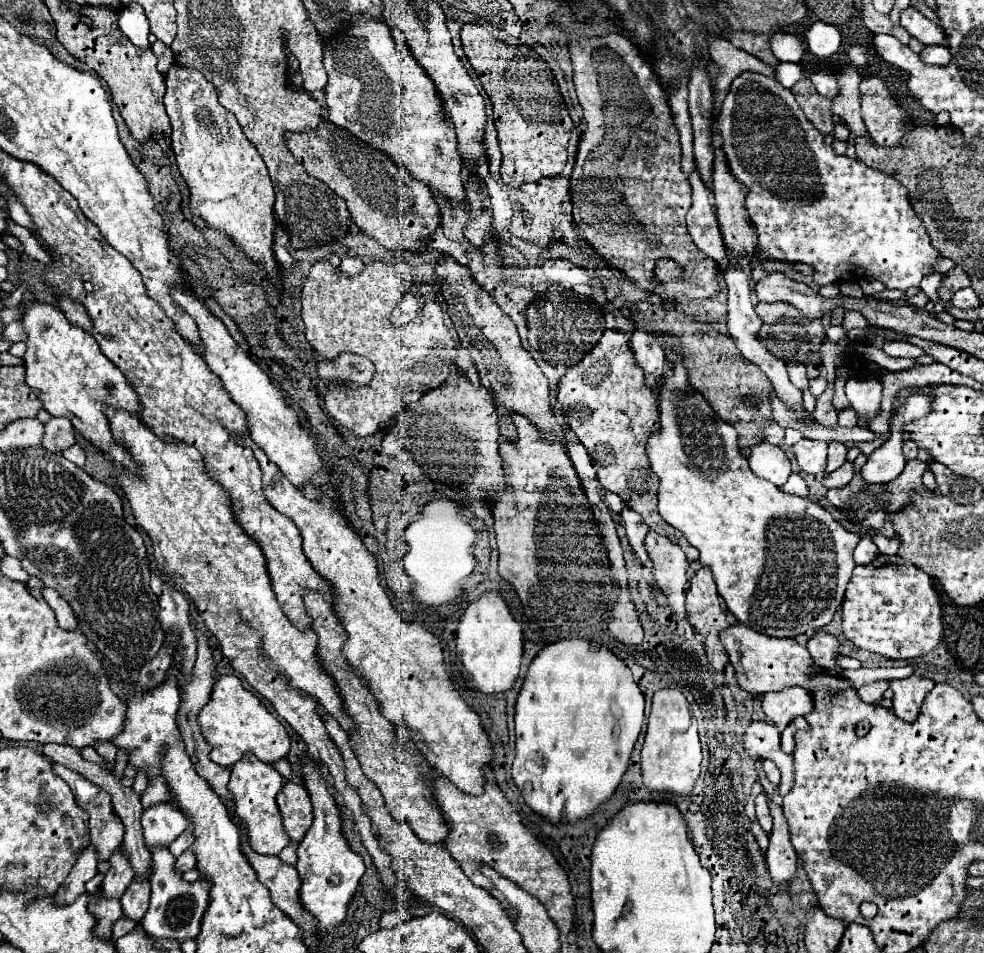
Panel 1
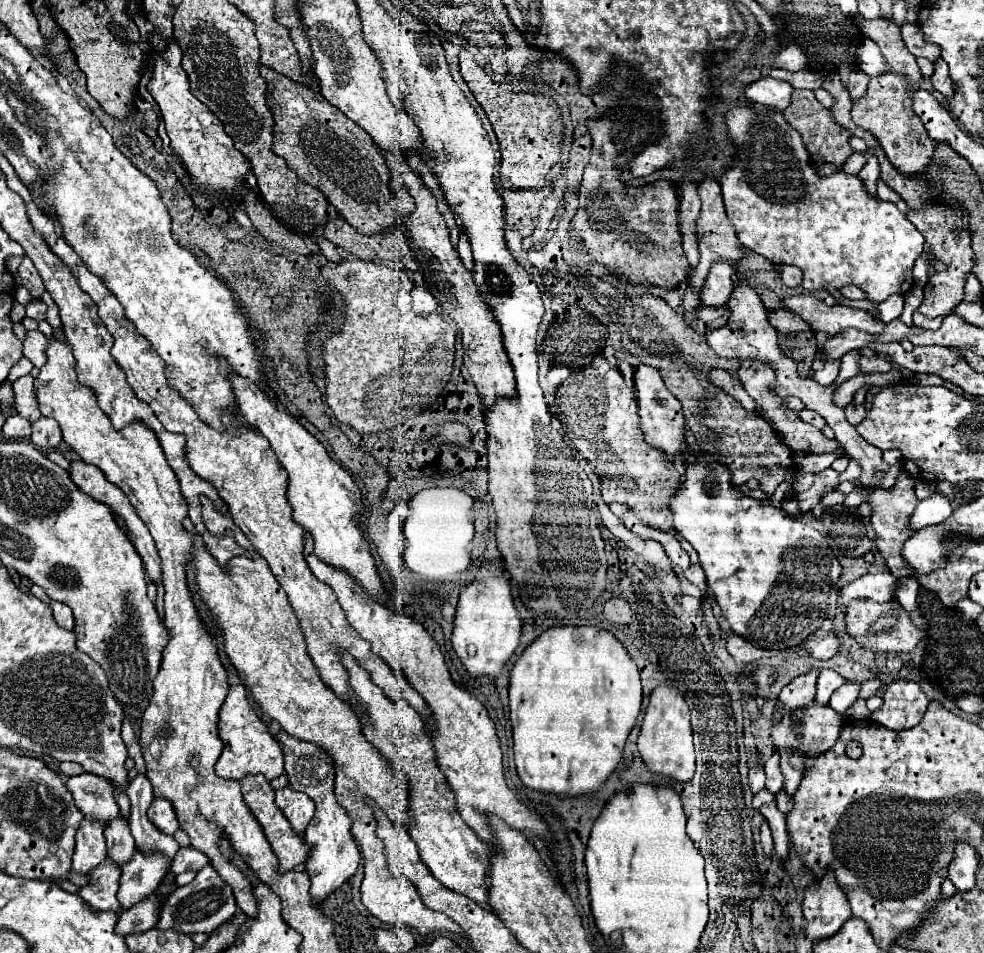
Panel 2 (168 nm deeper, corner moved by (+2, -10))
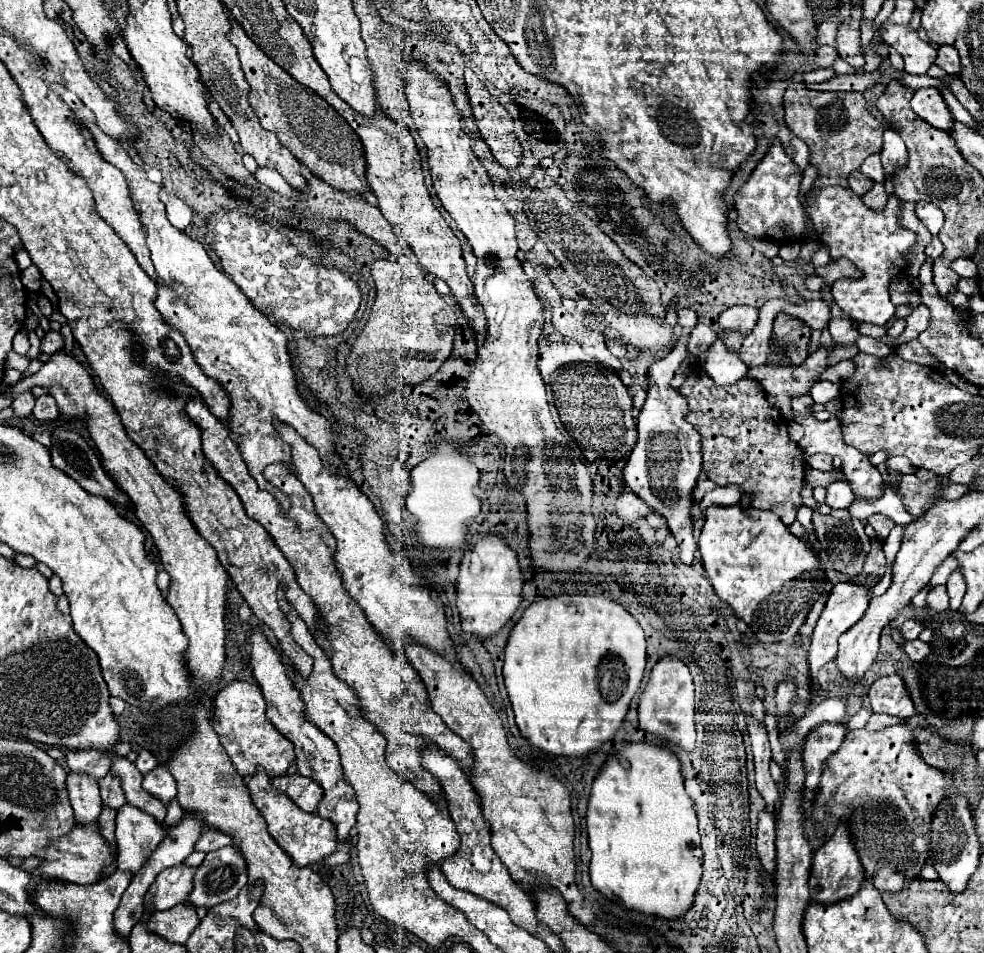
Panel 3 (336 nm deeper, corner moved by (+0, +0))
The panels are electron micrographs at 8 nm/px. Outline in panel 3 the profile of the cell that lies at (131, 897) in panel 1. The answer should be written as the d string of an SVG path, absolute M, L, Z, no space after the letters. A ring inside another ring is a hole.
M125 804L117 812L117 870L131 876L147 864L155 848L165 840L167 830L153 816Z

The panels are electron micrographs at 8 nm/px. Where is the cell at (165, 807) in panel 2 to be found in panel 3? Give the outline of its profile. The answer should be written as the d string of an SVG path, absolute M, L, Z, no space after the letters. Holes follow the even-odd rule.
M157 766L153 772L143 776L143 788L163 804L169 804L177 796L177 784L163 766Z

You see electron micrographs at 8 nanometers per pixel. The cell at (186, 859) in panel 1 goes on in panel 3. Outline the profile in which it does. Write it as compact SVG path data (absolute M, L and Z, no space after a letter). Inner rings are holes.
M207 830L201 834L201 838L195 842L195 852L213 852L213 850L219 850L219 848L225 848L229 846L231 840L227 836L221 836L219 832L213 832L213 830Z

